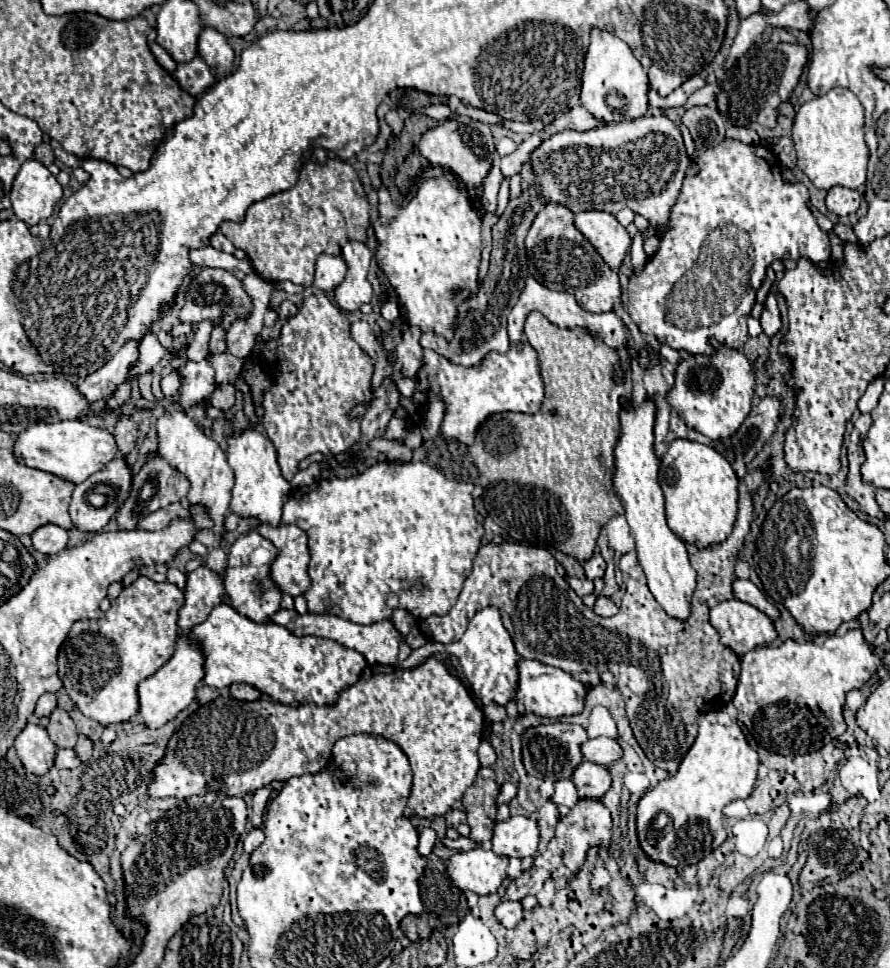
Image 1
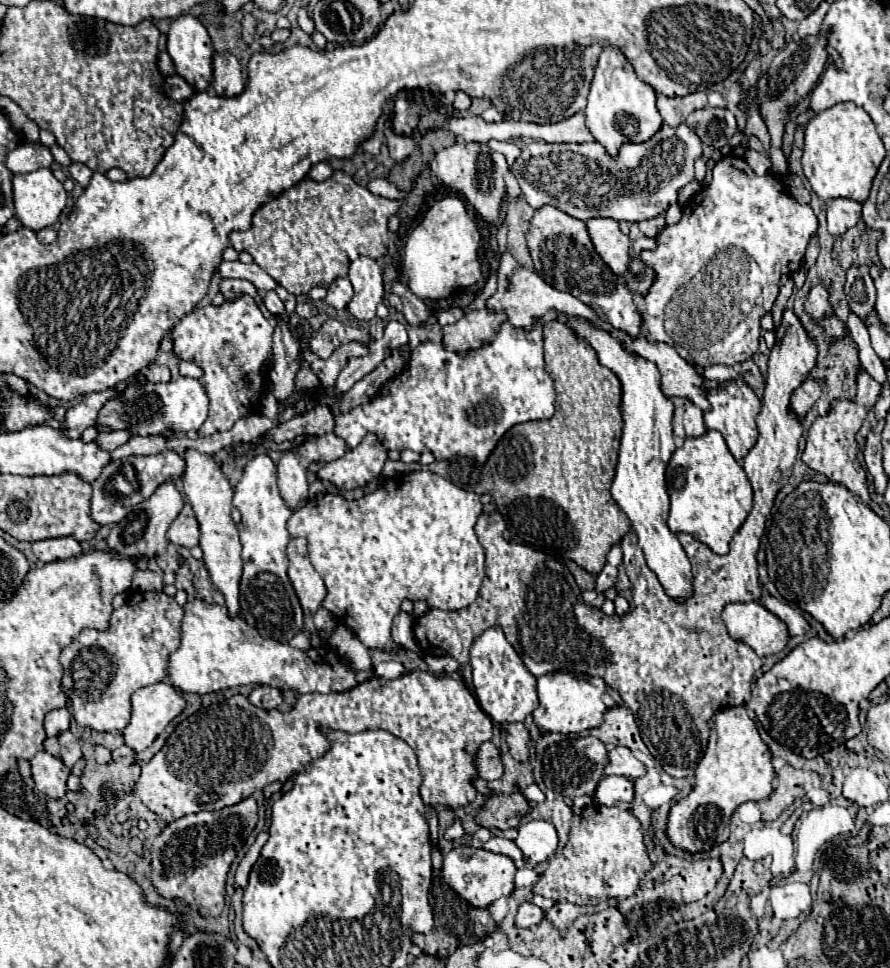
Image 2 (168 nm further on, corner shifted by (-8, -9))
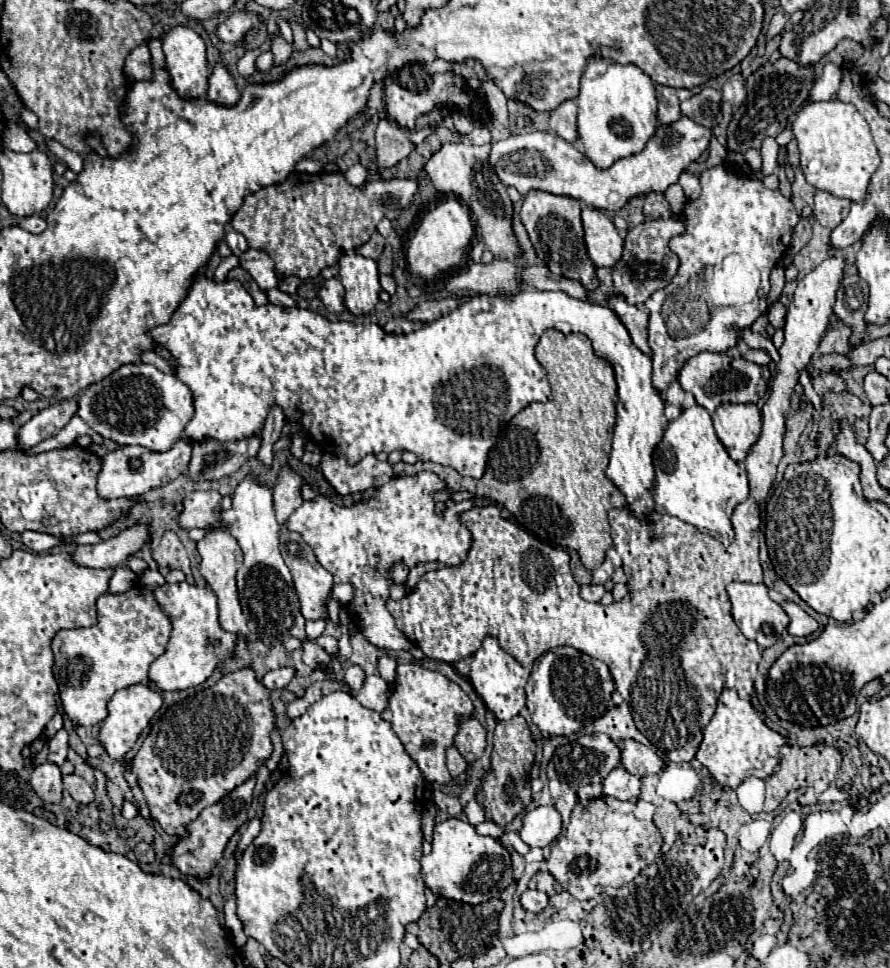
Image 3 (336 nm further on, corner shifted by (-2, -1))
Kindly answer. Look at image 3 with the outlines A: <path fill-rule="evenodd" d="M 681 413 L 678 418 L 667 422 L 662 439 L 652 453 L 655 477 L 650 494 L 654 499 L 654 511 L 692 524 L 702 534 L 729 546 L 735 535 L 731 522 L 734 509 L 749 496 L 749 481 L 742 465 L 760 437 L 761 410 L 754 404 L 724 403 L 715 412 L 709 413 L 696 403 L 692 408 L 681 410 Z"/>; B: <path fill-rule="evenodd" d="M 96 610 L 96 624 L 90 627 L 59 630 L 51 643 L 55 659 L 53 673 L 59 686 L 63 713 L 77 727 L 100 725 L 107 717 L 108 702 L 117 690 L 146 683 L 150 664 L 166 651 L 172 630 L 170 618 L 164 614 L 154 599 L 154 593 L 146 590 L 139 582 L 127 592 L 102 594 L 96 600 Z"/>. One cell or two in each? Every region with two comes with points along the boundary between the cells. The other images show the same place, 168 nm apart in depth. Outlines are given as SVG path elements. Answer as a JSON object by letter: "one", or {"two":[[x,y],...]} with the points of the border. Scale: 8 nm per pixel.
{"A":{"two":[[711,413],[710,417],[713,428],[719,441],[727,453],[741,465]]},"B":"one"}

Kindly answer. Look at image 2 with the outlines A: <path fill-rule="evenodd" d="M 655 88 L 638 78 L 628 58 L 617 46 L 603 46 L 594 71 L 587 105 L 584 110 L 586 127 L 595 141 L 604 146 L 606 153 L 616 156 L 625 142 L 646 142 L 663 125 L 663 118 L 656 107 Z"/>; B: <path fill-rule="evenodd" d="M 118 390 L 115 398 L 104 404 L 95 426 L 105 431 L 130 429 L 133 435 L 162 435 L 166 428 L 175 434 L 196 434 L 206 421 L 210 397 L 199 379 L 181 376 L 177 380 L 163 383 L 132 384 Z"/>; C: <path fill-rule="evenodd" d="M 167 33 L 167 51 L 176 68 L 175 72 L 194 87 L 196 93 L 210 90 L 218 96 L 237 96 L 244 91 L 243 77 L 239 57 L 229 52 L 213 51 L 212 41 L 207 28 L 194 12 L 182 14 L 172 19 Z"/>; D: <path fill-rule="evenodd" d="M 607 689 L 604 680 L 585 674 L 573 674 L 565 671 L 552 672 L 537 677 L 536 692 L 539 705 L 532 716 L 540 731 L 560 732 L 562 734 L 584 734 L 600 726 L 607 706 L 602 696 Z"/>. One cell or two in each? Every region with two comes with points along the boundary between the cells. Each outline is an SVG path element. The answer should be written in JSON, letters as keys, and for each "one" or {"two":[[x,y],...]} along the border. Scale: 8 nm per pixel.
{"A":"one","B":"one","C":{"two":[[214,52],[211,58],[210,89]]},"D":"one"}

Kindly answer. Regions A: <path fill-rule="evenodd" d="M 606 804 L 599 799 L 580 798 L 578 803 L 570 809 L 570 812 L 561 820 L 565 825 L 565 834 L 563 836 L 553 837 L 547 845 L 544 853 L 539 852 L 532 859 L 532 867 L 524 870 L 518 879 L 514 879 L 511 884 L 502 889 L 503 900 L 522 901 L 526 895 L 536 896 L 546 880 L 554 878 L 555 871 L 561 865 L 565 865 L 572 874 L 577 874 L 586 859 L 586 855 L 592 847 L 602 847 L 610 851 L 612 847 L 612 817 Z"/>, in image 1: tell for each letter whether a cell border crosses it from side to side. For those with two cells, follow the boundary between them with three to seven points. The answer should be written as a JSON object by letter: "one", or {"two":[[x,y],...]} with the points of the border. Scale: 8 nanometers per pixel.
{"A":"one"}

